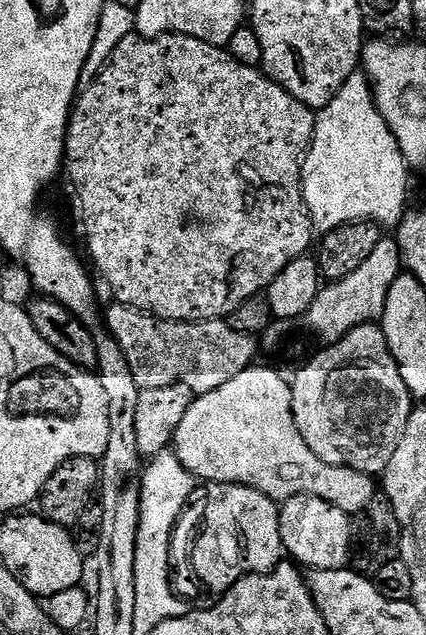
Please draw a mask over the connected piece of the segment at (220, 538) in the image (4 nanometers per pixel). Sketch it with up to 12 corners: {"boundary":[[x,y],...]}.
{"boundary":[[209,484],[196,577],[223,595],[285,560],[280,505]]}

